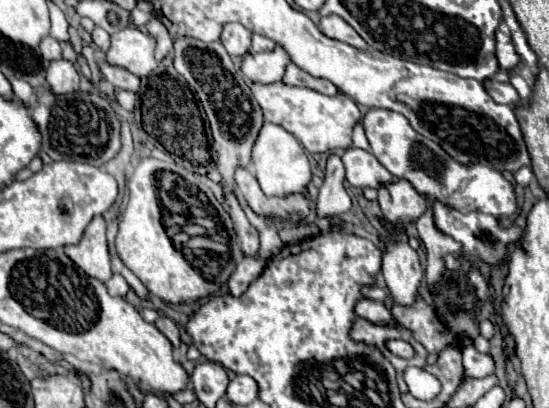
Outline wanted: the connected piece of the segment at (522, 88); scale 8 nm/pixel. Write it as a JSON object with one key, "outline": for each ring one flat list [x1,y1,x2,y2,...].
{"outline":[[518,74,509,76,509,82,514,86,520,96,520,102,527,104,531,96,531,88,529,84]]}

